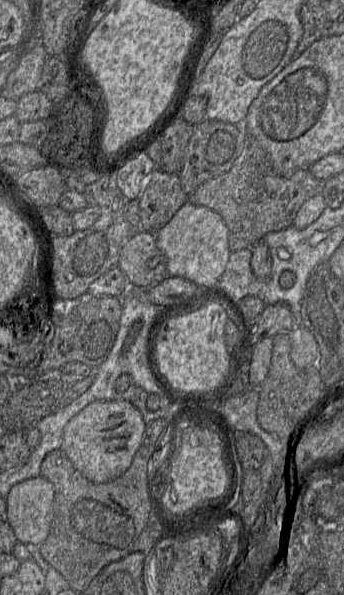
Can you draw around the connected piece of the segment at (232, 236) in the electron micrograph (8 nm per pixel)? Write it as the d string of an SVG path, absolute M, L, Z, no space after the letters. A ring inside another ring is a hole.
M246 133L242 152L231 169L203 182L187 195L187 201L208 207L222 217L228 228L229 249L234 252L253 247L266 234L291 226L301 206L313 196L322 194L324 185L325 181L315 177L309 169L300 169L289 177L279 175L268 153Z

